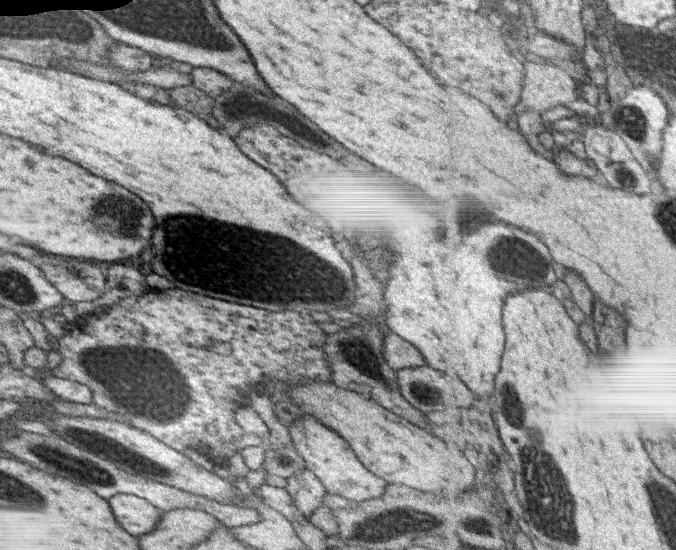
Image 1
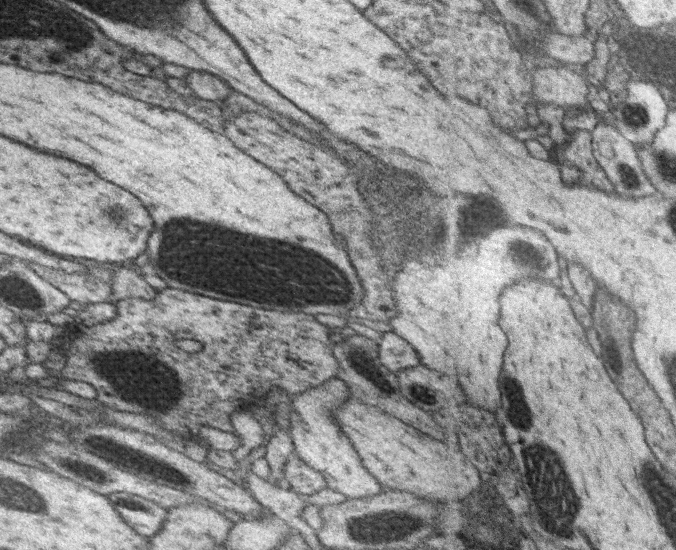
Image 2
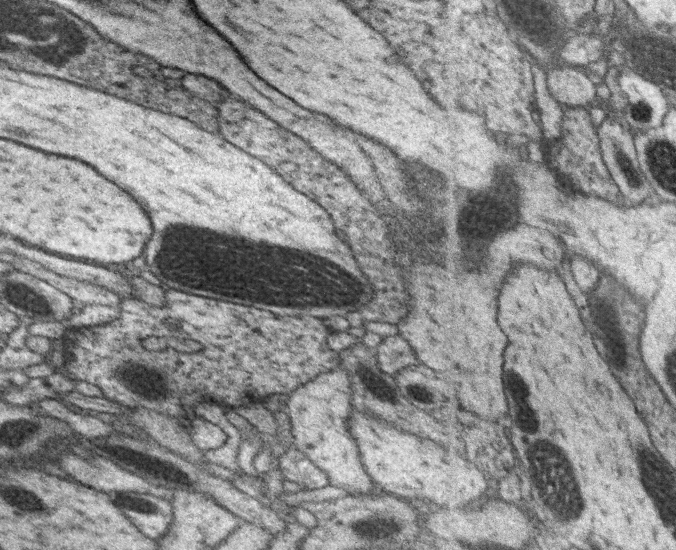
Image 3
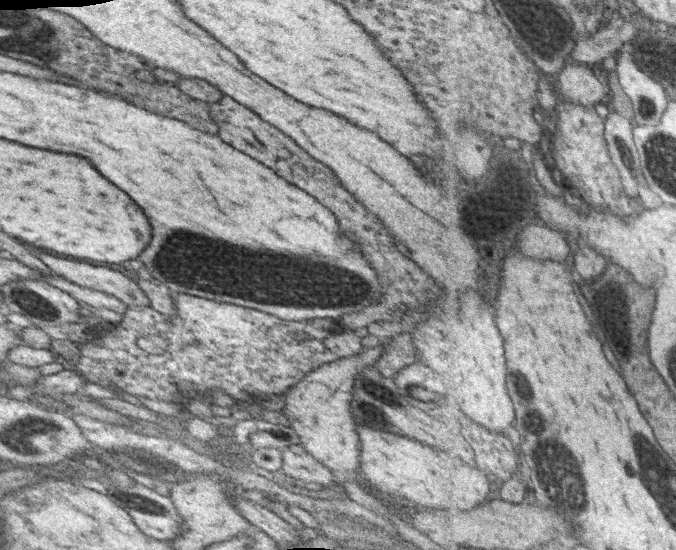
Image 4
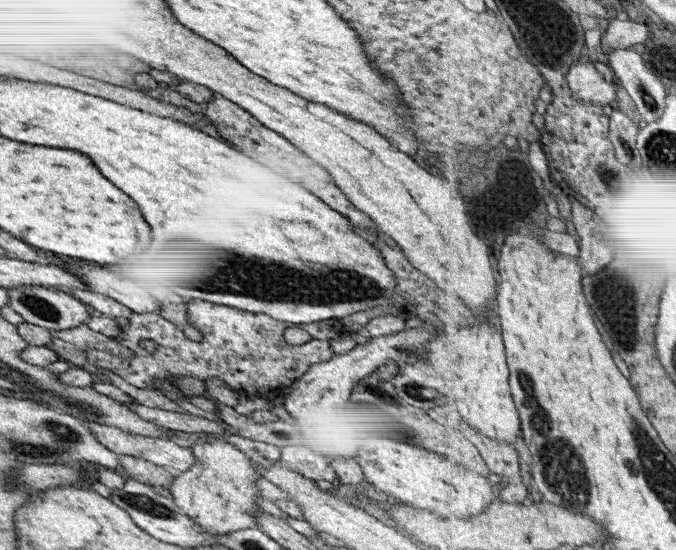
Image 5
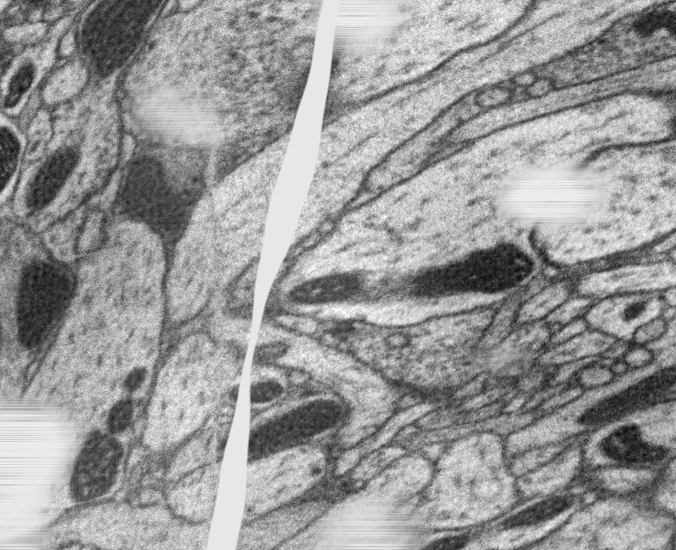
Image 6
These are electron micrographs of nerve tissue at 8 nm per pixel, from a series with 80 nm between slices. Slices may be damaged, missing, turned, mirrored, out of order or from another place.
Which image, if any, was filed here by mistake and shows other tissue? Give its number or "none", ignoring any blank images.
none

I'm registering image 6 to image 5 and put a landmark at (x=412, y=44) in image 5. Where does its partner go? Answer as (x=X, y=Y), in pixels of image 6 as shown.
(x=252, y=42)

